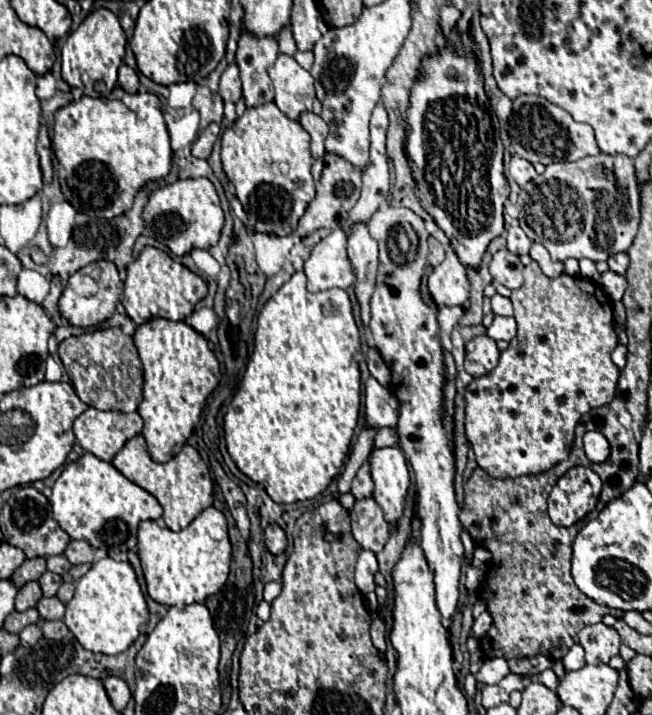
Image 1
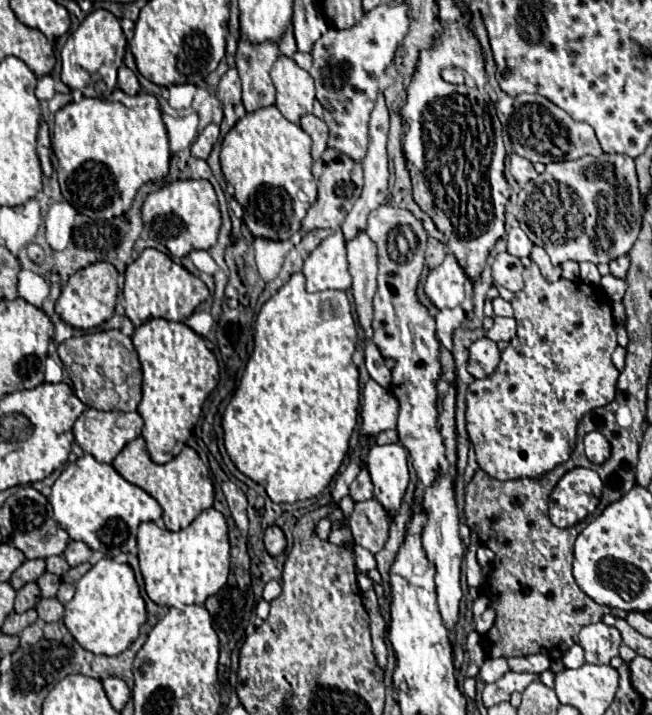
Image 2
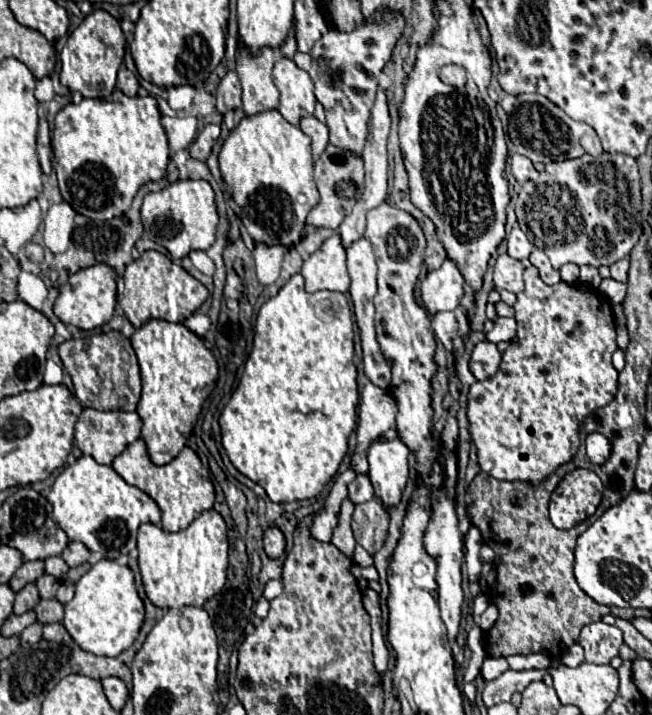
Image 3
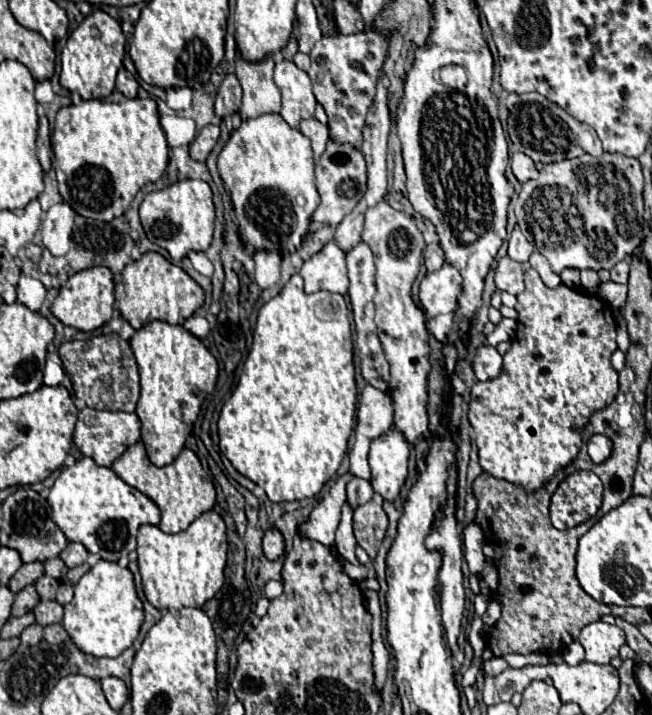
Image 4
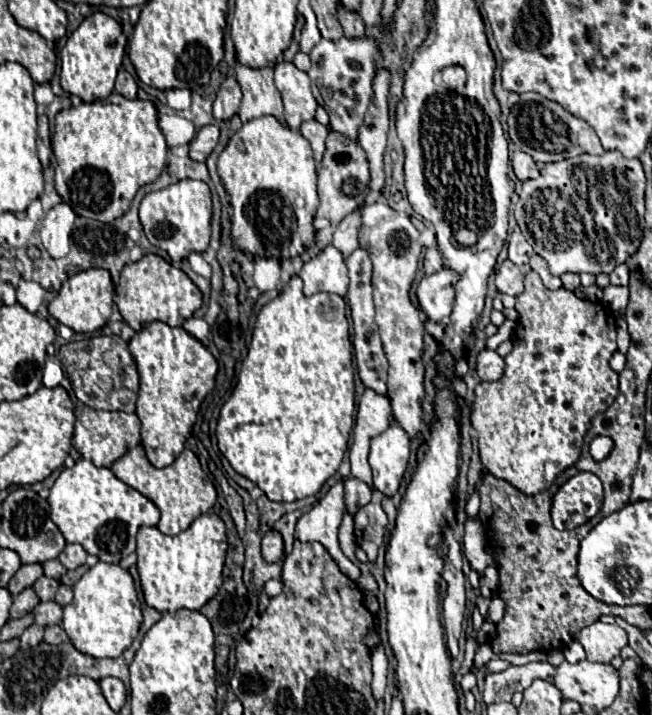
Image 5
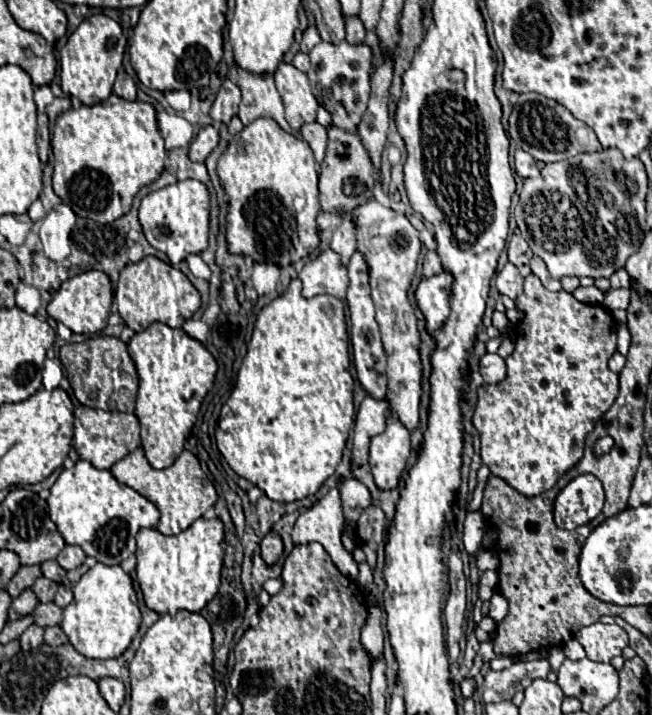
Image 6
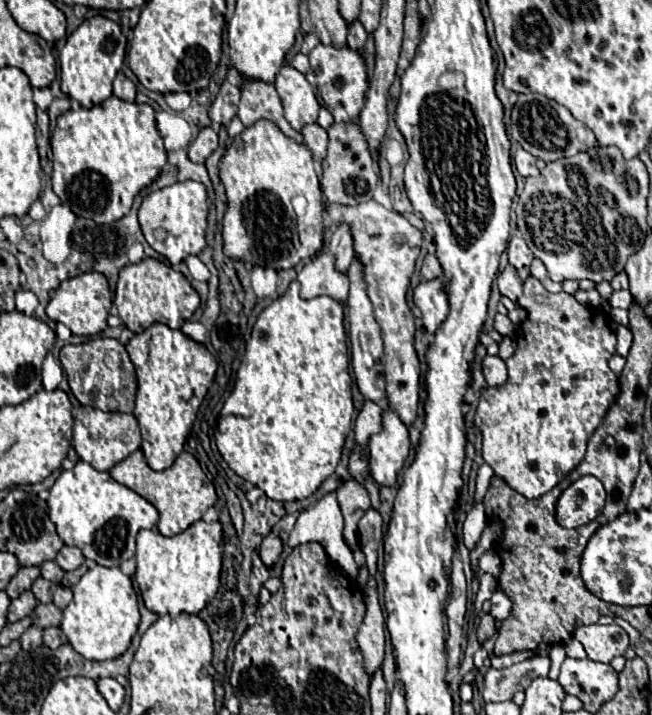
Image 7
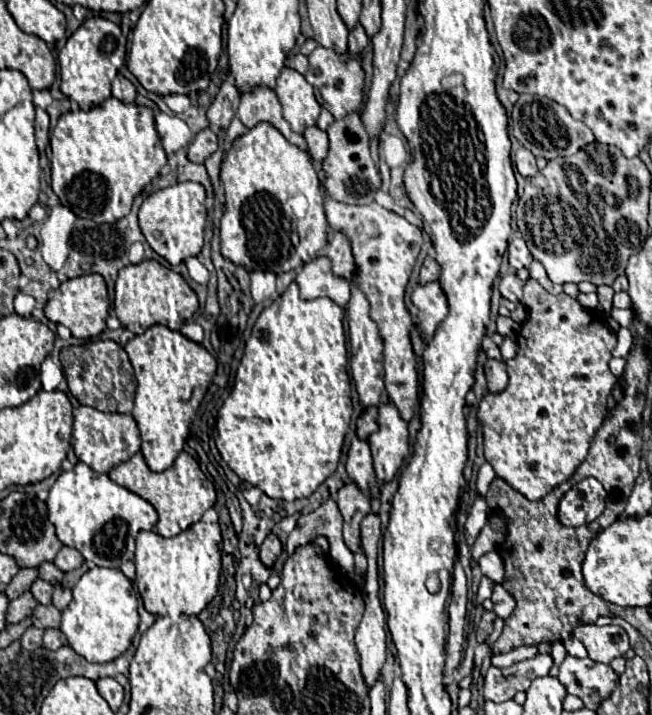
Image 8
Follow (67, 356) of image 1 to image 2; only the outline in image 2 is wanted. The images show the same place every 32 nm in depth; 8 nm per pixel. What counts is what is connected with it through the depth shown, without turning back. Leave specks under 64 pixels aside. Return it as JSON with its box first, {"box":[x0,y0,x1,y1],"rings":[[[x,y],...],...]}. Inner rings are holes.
{"box":[58,330,142,412],"rings":[[[120,330],[70,338],[58,346],[58,356],[68,368],[74,392],[90,408],[134,412],[142,398],[142,372],[132,340]]]}

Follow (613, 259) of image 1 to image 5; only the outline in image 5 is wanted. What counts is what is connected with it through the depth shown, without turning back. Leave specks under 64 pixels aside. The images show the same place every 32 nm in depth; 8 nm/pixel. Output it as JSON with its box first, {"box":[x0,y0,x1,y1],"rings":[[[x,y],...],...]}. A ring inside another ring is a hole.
{"box":[610,264,630,286],"rings":[[[620,264],[620,266],[616,266],[614,272],[610,274],[610,284],[612,284],[612,286],[628,286],[628,278],[630,278],[628,266],[626,266],[626,264]]]}

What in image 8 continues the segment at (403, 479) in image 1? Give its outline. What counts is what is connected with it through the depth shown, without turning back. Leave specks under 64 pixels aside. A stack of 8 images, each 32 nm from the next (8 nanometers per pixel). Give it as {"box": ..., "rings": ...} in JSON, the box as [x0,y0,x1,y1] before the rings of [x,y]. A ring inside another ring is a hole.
{"box":[368,400,408,480],"rings":[[[390,400],[378,406],[378,430],[368,442],[378,480],[392,480],[408,454],[408,424]]]}

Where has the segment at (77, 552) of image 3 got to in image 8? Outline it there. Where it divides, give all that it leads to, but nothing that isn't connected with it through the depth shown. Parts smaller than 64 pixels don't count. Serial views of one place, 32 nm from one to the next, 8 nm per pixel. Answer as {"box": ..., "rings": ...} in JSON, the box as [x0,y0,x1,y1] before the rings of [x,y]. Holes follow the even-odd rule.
{"box":[54,546,84,572],"rings":[[[62,546],[62,550],[54,558],[56,568],[62,570],[62,572],[70,572],[70,570],[78,568],[82,562],[84,562],[82,554],[78,550],[74,550],[74,548],[68,548],[68,546]]]}

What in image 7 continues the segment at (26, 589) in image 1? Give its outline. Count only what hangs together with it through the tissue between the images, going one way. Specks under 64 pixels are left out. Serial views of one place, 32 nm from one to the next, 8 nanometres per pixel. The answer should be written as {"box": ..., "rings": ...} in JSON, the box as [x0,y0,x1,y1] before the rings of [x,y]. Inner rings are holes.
{"box":[8,590,38,622],"rings":[[[28,590],[24,594],[20,594],[16,600],[10,602],[10,608],[8,608],[8,622],[16,622],[16,620],[22,620],[26,616],[30,616],[36,608],[38,600],[34,598],[34,594]]]}

